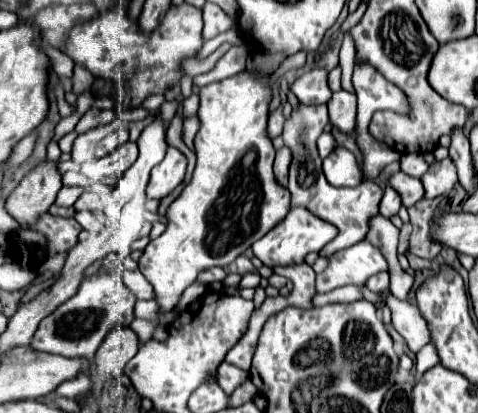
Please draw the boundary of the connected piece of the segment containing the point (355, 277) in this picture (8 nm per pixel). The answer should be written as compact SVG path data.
M362 241L330 257L326 271L316 277L316 291L326 293L348 283L362 285L370 275L380 271L388 271L386 257L368 241Z

